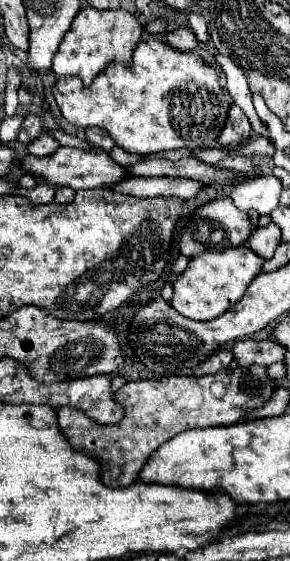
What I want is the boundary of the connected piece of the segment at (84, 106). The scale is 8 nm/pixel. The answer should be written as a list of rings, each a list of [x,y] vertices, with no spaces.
[[[159,39],[141,41],[133,53],[131,67],[117,63],[109,65],[109,69],[105,69],[105,73],[101,73],[101,77],[97,77],[89,87],[81,85],[77,79],[57,81],[53,95],[61,115],[69,123],[83,129],[101,127],[119,147],[135,155],[169,149],[207,149],[219,139],[231,107],[231,97],[219,83],[219,75],[211,65],[207,65],[197,53],[181,53]]]

